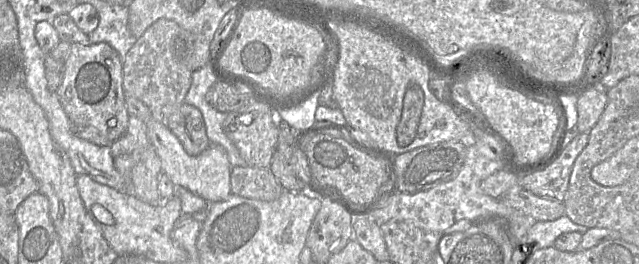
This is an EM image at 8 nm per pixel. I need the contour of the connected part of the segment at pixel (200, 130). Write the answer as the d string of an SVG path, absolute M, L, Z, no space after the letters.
M185 102L182 103L168 117L166 126L179 139L189 155L199 155L210 145L203 115L193 105L186 104Z

